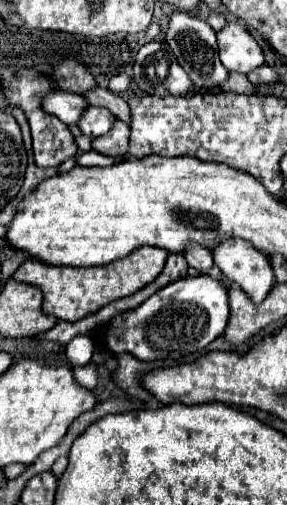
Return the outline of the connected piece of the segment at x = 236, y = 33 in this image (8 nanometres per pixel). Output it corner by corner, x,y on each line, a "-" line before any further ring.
237,21
225,23
225,27
217,31
217,45
219,59
227,67
227,71
247,73
265,63
261,47
249,35
249,31

